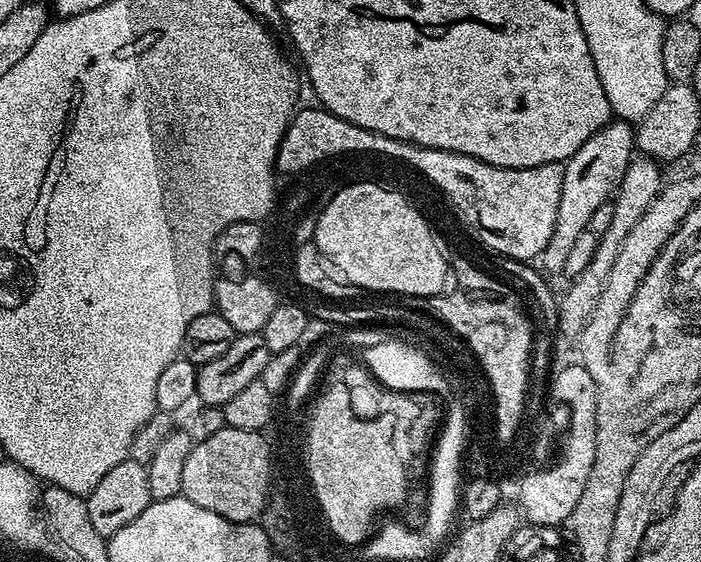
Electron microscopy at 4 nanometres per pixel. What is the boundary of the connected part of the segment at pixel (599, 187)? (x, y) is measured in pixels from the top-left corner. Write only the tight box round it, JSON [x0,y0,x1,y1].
[534,119,637,273]

